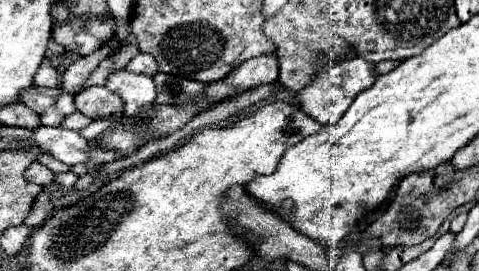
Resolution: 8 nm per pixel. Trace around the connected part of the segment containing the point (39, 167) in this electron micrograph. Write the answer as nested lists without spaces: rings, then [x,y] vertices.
[[[33,162],[24,173],[25,179],[38,185],[47,185],[53,181],[53,173],[39,162]]]

